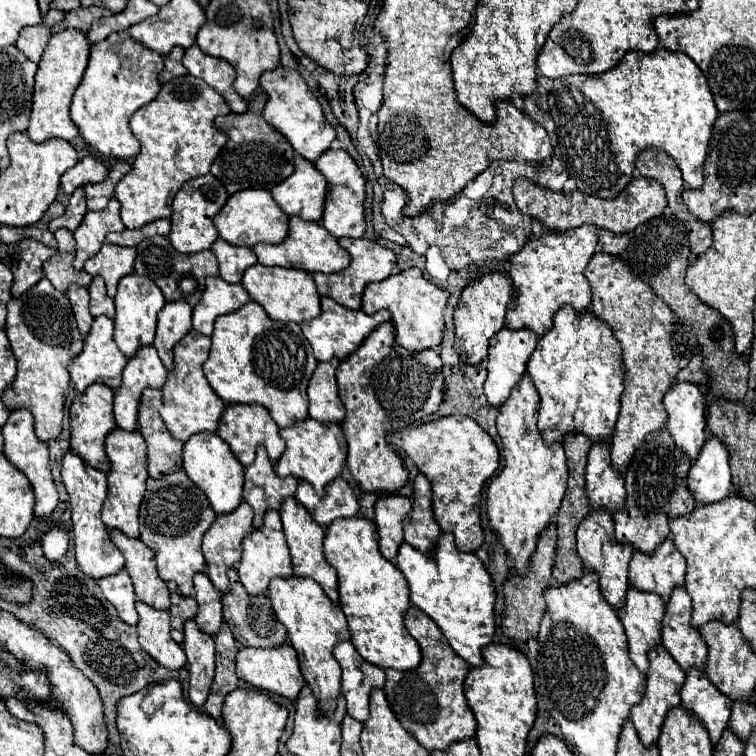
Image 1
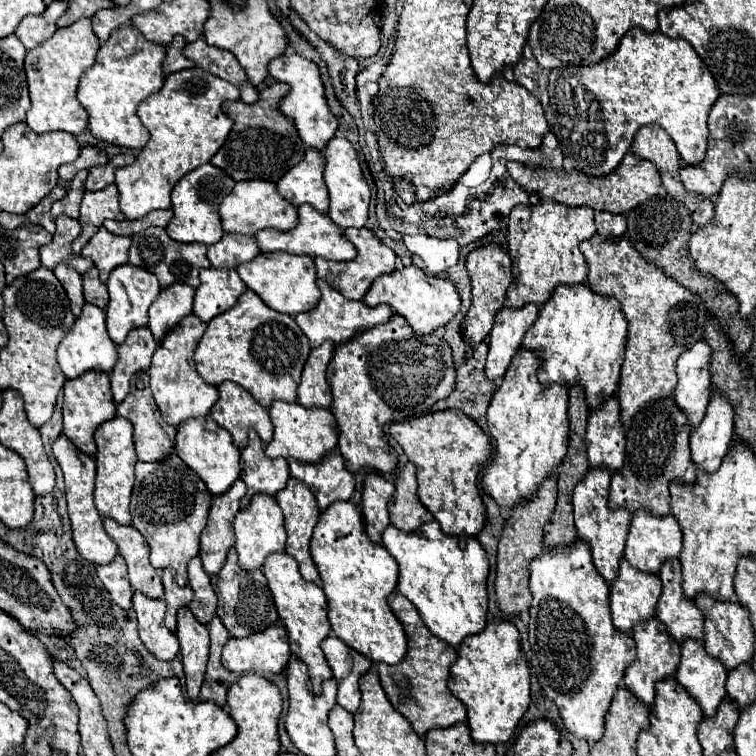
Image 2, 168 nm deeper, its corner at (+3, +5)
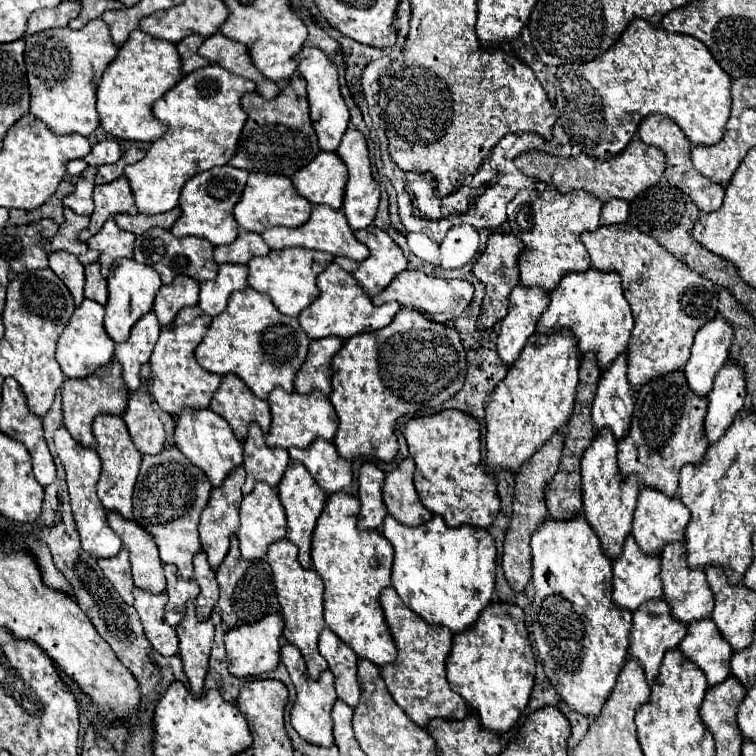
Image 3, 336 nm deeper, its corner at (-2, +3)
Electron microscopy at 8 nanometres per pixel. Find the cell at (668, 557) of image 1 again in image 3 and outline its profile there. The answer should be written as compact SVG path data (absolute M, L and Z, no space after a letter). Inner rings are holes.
M643 487L639 491L637 509L633 517L633 535L637 545L645 553L661 553L661 549L669 541L683 541L685 539L685 527L689 523L689 509L681 503L679 497L669 497L653 487Z

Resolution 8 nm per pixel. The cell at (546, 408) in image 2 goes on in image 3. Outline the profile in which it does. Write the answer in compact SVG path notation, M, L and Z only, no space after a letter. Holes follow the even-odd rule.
M569 329L549 335L533 333L527 339L519 359L509 367L505 379L485 401L485 461L491 469L519 471L541 443L567 423L575 403L579 361L581 353L577 351L577 339Z

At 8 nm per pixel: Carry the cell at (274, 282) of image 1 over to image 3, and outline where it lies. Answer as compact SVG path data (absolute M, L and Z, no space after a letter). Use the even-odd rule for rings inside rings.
M279 249L271 251L265 257L255 257L249 263L249 287L261 293L269 293L273 305L289 317L297 317L305 307L309 307L317 297L319 289L315 285L317 275L333 261L335 257L325 251L311 251L311 249Z

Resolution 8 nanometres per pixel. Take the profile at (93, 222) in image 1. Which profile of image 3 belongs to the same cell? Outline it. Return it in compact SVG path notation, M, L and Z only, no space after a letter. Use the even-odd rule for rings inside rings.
M119 177L105 185L97 185L93 201L95 201L95 211L91 213L89 227L79 233L81 241L87 241L89 237L93 237L103 227L107 217L111 217L111 215L117 215L117 213L137 215L133 191L125 177Z

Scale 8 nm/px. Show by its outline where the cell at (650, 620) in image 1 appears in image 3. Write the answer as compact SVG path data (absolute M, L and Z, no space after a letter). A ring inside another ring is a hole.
M629 535L625 539L621 555L613 563L613 601L621 609L635 611L643 601L663 597L663 583L661 583L661 559L659 555L649 555L641 551L635 543L635 537Z

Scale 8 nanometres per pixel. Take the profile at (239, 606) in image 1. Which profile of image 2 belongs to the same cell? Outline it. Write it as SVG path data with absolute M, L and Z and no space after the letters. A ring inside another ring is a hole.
M234 547L230 549L222 571L216 575L214 589L218 595L218 617L222 619L224 627L232 637L250 637L280 621L272 601L272 593L266 585L266 577L262 575L262 571L250 571L250 573L242 571L238 567L238 557Z

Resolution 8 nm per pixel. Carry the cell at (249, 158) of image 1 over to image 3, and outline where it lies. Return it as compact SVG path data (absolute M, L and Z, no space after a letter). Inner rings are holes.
M291 77L287 81L287 87L271 101L261 97L257 91L243 95L241 103L249 119L241 133L239 151L231 159L233 167L245 171L279 173L279 175L285 173L287 177L291 177L295 171L303 169L307 163L311 163L311 159L315 159L315 155L319 153L319 143L309 119L305 85L307 83L303 77Z

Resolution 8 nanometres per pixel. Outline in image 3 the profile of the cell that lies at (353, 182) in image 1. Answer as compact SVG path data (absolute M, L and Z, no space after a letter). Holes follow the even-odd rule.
M353 127L347 129L343 139L341 139L341 145L337 149L337 155L345 161L345 165L349 169L349 181L347 181L347 189L345 189L345 201L343 201L343 213L349 221L349 227L355 231L369 227L373 223L377 207L379 207L381 189L371 175L371 161L369 161L369 149L367 149L365 135Z

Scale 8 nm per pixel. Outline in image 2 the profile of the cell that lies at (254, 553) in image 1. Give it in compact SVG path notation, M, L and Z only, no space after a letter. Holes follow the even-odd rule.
M254 497L246 509L240 509L234 519L234 533L236 533L236 551L238 563L244 571L260 569L268 555L284 553L286 545L286 531L284 531L284 517L280 507L276 505L274 497Z

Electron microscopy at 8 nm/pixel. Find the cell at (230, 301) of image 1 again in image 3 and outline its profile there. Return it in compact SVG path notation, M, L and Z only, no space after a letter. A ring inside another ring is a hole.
M233 263L219 265L217 277L213 281L203 281L201 283L199 307L205 313L209 313L211 317L225 311L229 295L233 291L247 289L247 275L249 275L247 265L233 265Z

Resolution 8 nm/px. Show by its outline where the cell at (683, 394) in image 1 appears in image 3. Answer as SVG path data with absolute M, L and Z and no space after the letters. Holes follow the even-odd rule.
M715 315L705 323L691 347L691 357L685 365L685 377L697 395L705 397L711 391L715 373L729 359L729 347L733 341L733 325L723 315Z

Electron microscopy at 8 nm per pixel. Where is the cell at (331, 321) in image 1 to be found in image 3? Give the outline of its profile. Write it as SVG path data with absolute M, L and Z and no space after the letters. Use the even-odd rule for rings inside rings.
M331 263L317 279L317 287L319 287L319 297L317 301L313 301L307 309L303 309L303 313L299 313L299 325L303 327L303 331L311 337L311 339L321 339L321 337L341 337L341 339L349 339L353 335L359 333L369 333L381 327L387 327L395 313L401 309L401 305L397 301L385 303L381 307L375 307L371 303L371 297L363 291L363 287L353 279L351 273L347 273L345 269L341 269L337 263Z

